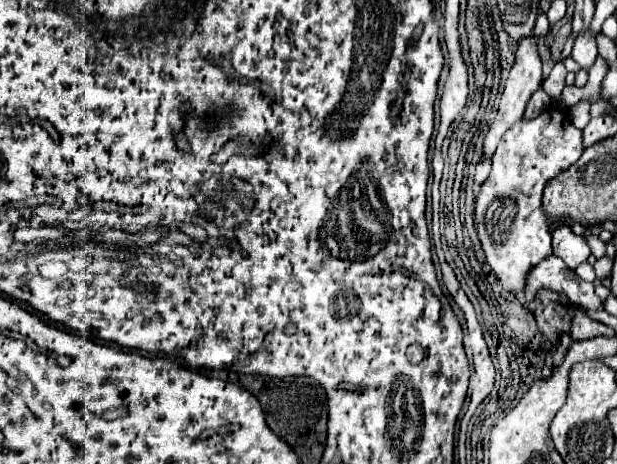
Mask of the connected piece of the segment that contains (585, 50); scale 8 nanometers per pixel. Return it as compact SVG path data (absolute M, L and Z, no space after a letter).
M585 31L575 39L571 57L579 63L581 69L591 69L597 57L597 43L595 43L595 31Z

